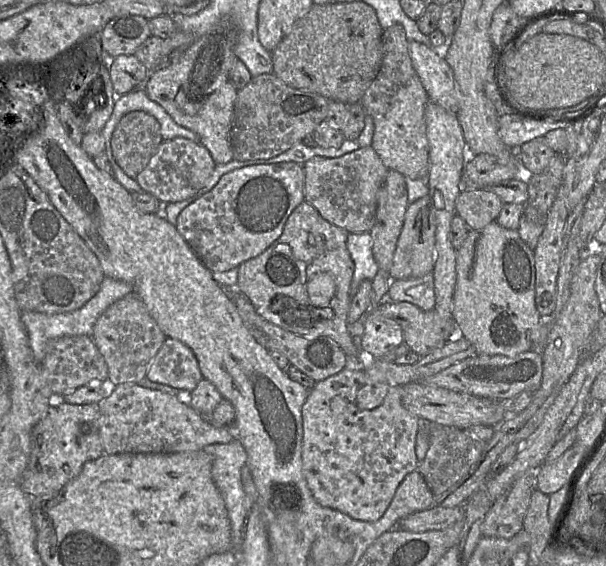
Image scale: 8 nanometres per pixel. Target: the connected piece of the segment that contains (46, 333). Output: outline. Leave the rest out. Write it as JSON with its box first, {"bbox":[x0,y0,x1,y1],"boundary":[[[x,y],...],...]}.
{"bbox":[21,277,134,363],"boundary":[[[104,277],[99,291],[81,308],[59,314],[46,314],[36,311],[22,311],[21,320],[26,328],[32,355],[37,363],[41,363],[46,354],[46,345],[51,339],[63,336],[86,335],[92,337],[93,328],[101,314],[115,301],[134,293],[131,284]]]}

